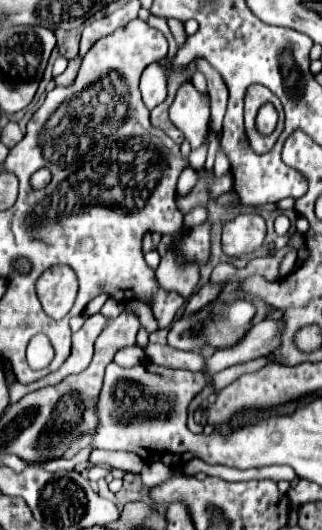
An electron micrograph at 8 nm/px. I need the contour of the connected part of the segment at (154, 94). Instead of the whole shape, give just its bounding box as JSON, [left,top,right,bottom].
[140,63,166,109]

